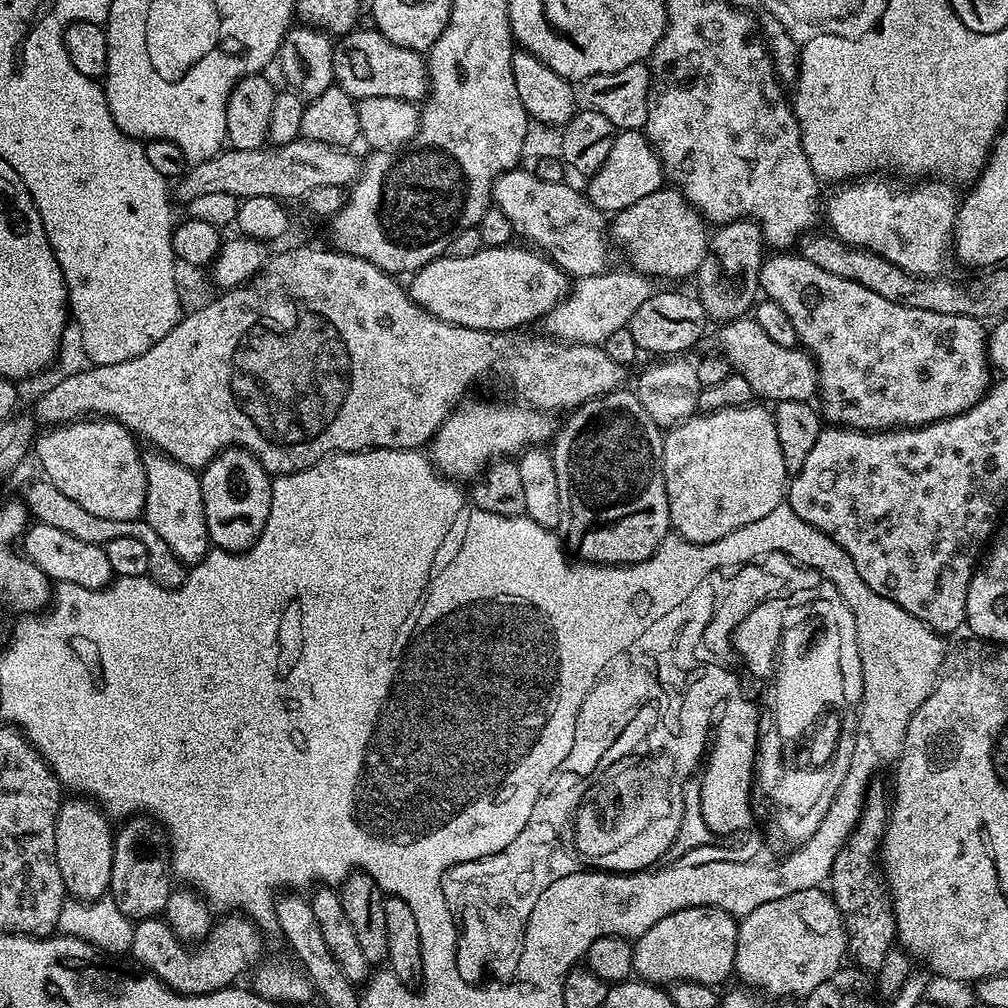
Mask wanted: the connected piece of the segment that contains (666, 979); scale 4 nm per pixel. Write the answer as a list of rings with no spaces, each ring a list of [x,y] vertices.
[[[690,906],[678,910],[674,914],[666,914],[650,930],[646,930],[641,936],[635,937],[632,953],[633,973],[639,979],[657,986],[675,984],[677,980],[689,980],[699,984],[711,984],[720,986],[720,983],[729,975],[733,975],[736,963],[736,943],[738,942],[738,920],[726,910],[714,906]]]

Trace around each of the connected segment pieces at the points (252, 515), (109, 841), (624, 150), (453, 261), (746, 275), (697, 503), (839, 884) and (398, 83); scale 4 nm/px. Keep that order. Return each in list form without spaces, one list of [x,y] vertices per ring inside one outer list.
[[[225,448],[199,473],[208,539],[219,551],[246,552],[268,526],[274,480],[257,456],[244,448]]]
[[[88,798],[68,799],[61,803],[56,823],[56,861],[64,890],[74,900],[98,900],[110,889],[116,854],[114,828],[108,825],[109,817],[99,803]]]
[[[626,128],[617,131],[614,146],[610,146],[610,154],[606,162],[597,172],[591,173],[592,180],[586,188],[586,195],[594,207],[605,214],[615,214],[626,206],[634,206],[638,198],[646,198],[646,194],[654,194],[665,183],[666,168],[660,163],[660,156],[648,141],[643,131]]]
[[[515,243],[496,247],[479,248],[469,256],[445,254],[438,260],[432,260],[424,268],[416,269],[411,277],[410,295],[415,304],[420,304],[432,316],[458,326],[473,328],[479,332],[511,333],[520,330],[523,324],[531,320],[539,321],[559,300],[570,291],[570,276],[559,265],[553,263],[547,255],[528,248],[515,248]]]
[[[741,218],[719,225],[711,233],[708,254],[711,263],[701,268],[698,273],[698,295],[709,321],[741,319],[747,313],[744,311],[748,307],[749,311],[757,303],[758,293],[761,291],[760,268],[766,259],[766,245],[759,224],[751,218]]]
[[[760,402],[718,408],[715,412],[701,411],[667,429],[662,466],[668,495],[668,519],[675,535],[691,544],[718,542],[739,527],[766,518],[770,510],[785,503],[790,471],[783,458],[775,418],[769,409],[763,408],[763,403],[756,403]]]
[[[880,782],[873,783],[864,803],[864,810],[850,838],[846,838],[842,850],[838,850],[838,858],[834,858],[832,872],[826,881],[832,901],[838,906],[840,917],[844,919],[844,929],[848,932],[847,955],[855,967],[869,974],[876,973],[882,962],[886,962],[886,954],[894,947],[896,940],[896,909],[886,877],[878,863],[889,811],[889,793],[888,796],[884,793]]]
[[[367,27],[353,30],[341,39],[344,40],[341,44],[339,41],[332,57],[336,67],[335,83],[357,101],[371,96],[423,101],[428,95],[428,66],[425,57],[419,52],[390,42],[390,38],[377,32],[375,27]]]

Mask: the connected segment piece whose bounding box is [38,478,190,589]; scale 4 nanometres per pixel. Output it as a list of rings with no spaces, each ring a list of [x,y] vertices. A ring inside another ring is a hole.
[[[38,478],[38,486],[44,486],[44,512],[40,512],[42,519],[39,523],[56,526],[60,530],[65,530],[68,534],[72,534],[74,537],[81,538],[82,541],[90,542],[91,544],[100,544],[120,536],[138,538],[138,542],[142,542],[142,546],[146,546],[148,551],[150,557],[150,579],[154,583],[161,584],[163,588],[178,589],[188,579],[190,575],[189,569],[172,553],[172,548],[166,546],[166,542],[162,542],[158,530],[154,530],[154,526],[150,526],[147,520],[143,518],[134,520],[99,518],[98,515],[90,514],[88,510],[83,509],[73,499],[67,498],[61,491],[57,490],[52,481]]]

